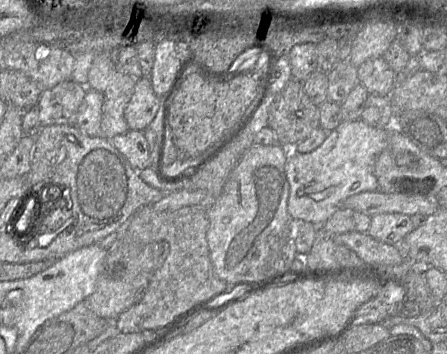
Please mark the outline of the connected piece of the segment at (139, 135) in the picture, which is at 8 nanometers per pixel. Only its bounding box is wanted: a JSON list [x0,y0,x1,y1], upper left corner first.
[111,130,151,171]

